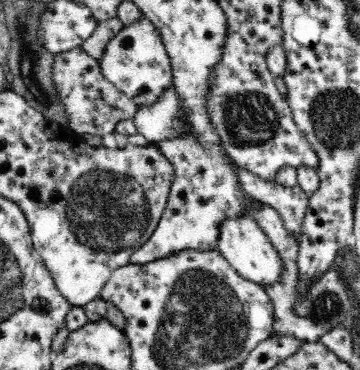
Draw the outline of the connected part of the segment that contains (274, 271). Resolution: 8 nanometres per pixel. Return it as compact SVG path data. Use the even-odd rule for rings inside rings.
M251 216L227 218L219 232L217 250L241 278L254 282L262 288L271 288L273 284L277 284L285 272L285 262L283 262L281 253L273 247L267 233Z

